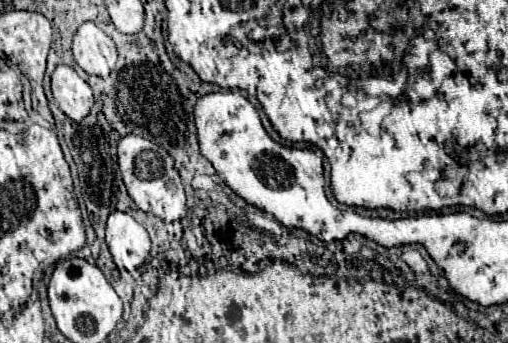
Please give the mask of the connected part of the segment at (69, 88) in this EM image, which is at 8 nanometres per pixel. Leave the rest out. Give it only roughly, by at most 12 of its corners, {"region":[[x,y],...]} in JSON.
{"region":[[64,64],[52,72],[52,96],[76,122],[94,104],[92,88]]}

